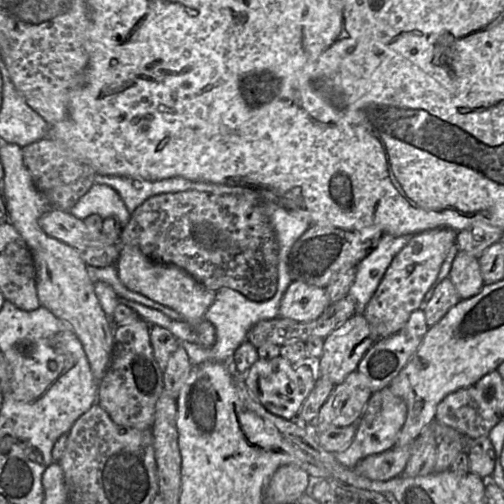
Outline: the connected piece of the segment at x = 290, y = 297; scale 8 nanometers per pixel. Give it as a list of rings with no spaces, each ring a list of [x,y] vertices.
[[[291,281],[280,302],[279,315],[299,322],[317,319],[330,305],[325,288]]]

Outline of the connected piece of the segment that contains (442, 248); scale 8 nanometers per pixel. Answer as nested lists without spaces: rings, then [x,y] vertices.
[[[435,228],[415,234],[393,258],[363,313],[374,341],[400,331],[411,313],[419,309],[425,294],[436,281],[449,250],[456,243],[457,233],[451,228]]]

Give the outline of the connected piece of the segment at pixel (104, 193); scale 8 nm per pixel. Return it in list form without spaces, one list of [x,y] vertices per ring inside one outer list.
[[[98,183],[93,184],[70,213],[82,220],[91,214],[98,214],[102,219],[113,216],[120,221],[122,228],[128,224],[131,216],[119,193],[108,185]]]

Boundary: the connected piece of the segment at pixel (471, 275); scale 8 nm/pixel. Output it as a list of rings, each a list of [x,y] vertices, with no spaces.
[[[458,251],[449,276],[460,300],[478,294],[484,286],[479,259],[464,251]]]

